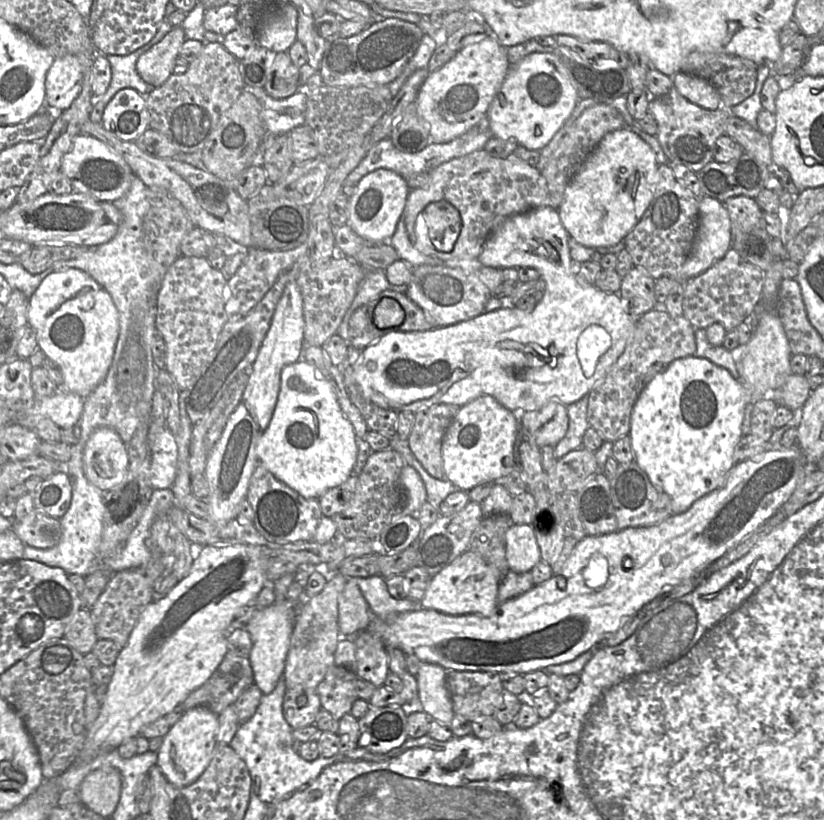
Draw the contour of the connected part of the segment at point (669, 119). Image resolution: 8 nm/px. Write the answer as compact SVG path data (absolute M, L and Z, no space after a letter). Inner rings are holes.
M674 86L662 96L650 97L648 111L657 122L656 137L669 162L683 164L695 173L714 160L714 143L724 134L727 119L734 116L726 107L716 110L701 108L680 95Z

